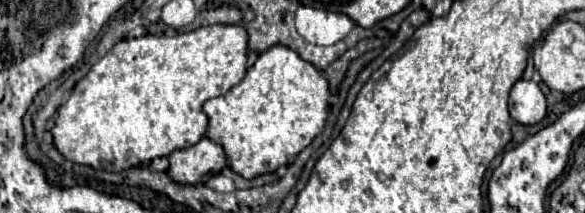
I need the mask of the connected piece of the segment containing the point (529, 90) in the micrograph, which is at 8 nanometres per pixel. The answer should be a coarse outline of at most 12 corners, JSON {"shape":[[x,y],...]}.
{"shape":[[518,80],[508,108],[514,122],[532,126],[546,116],[536,82]]}

